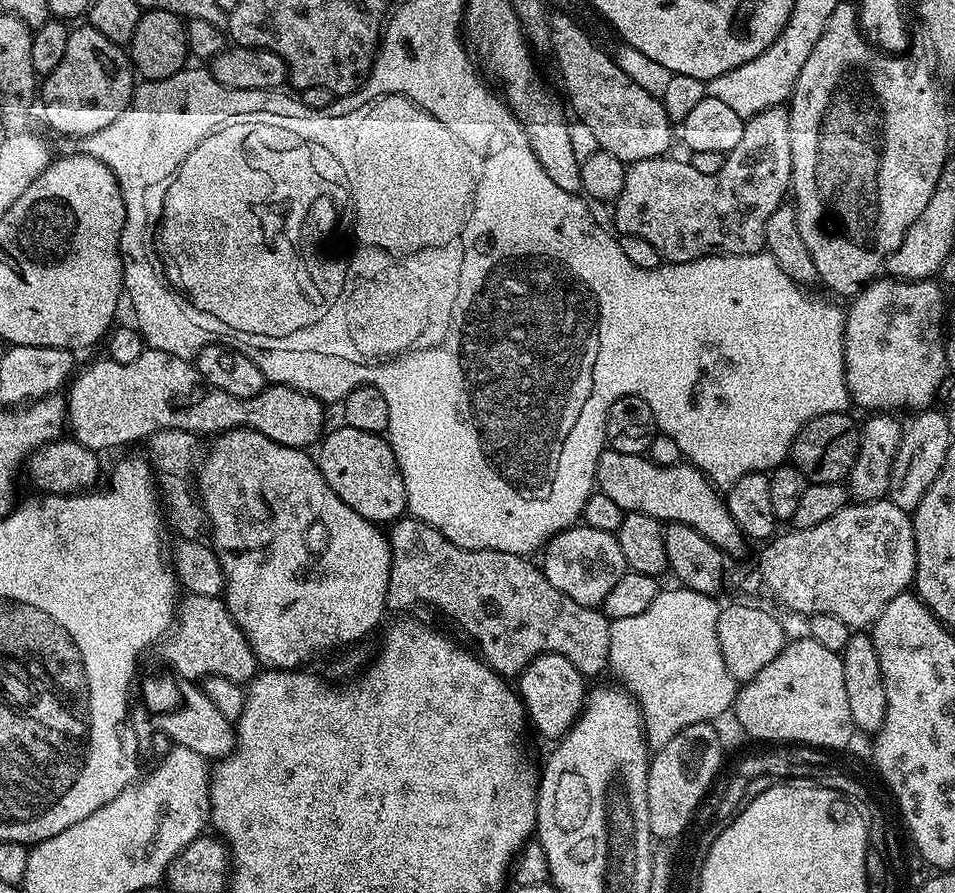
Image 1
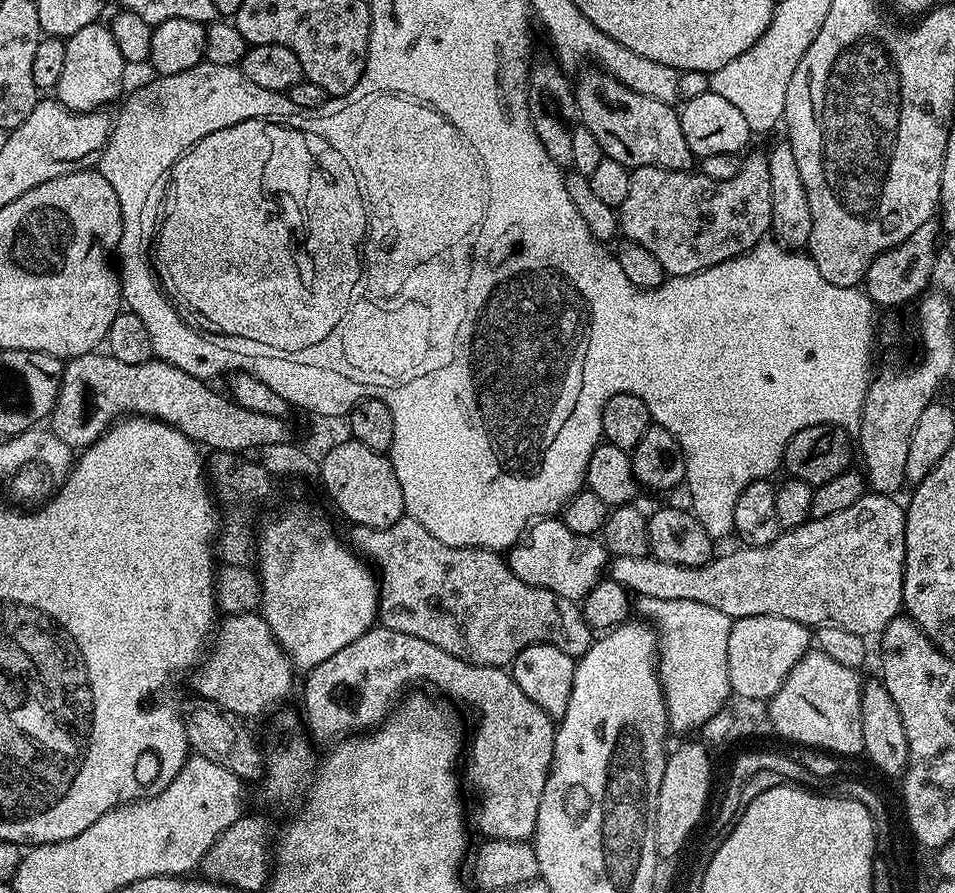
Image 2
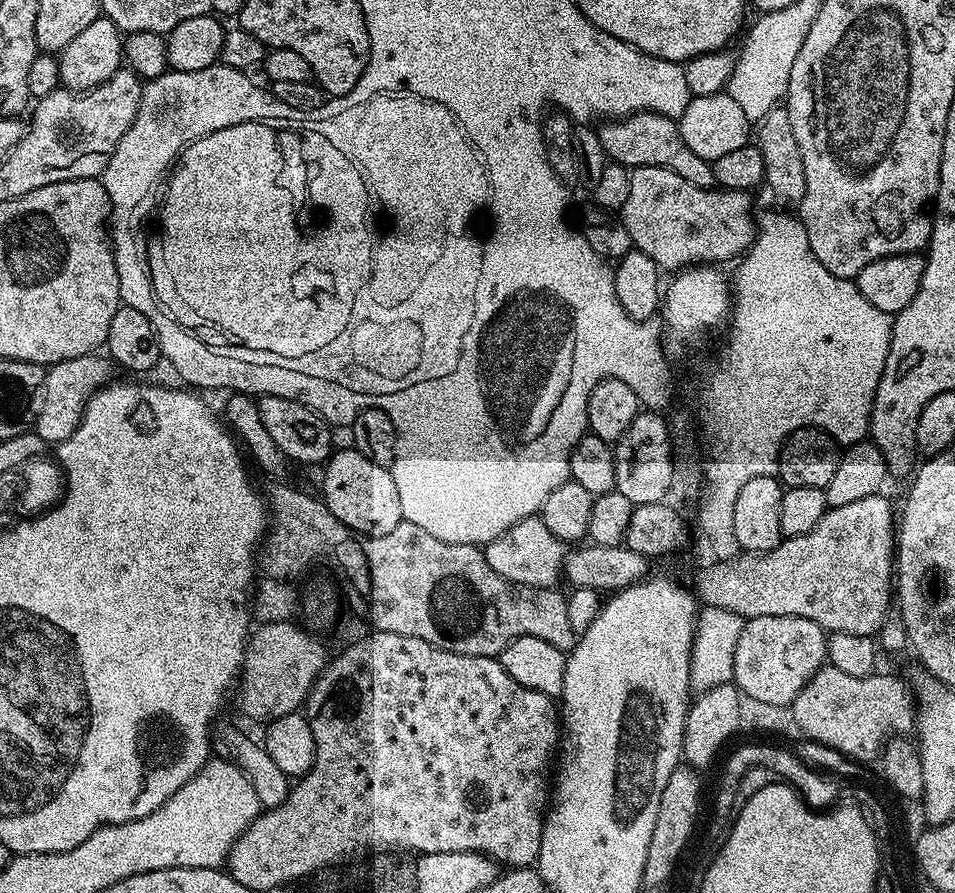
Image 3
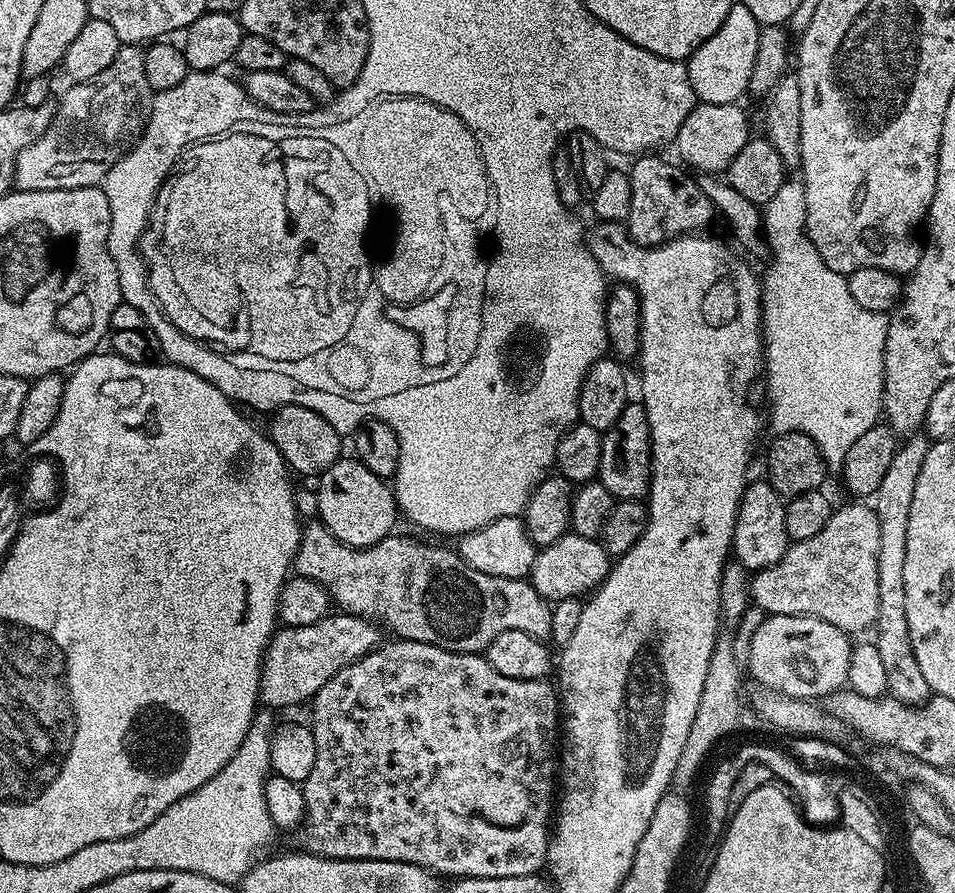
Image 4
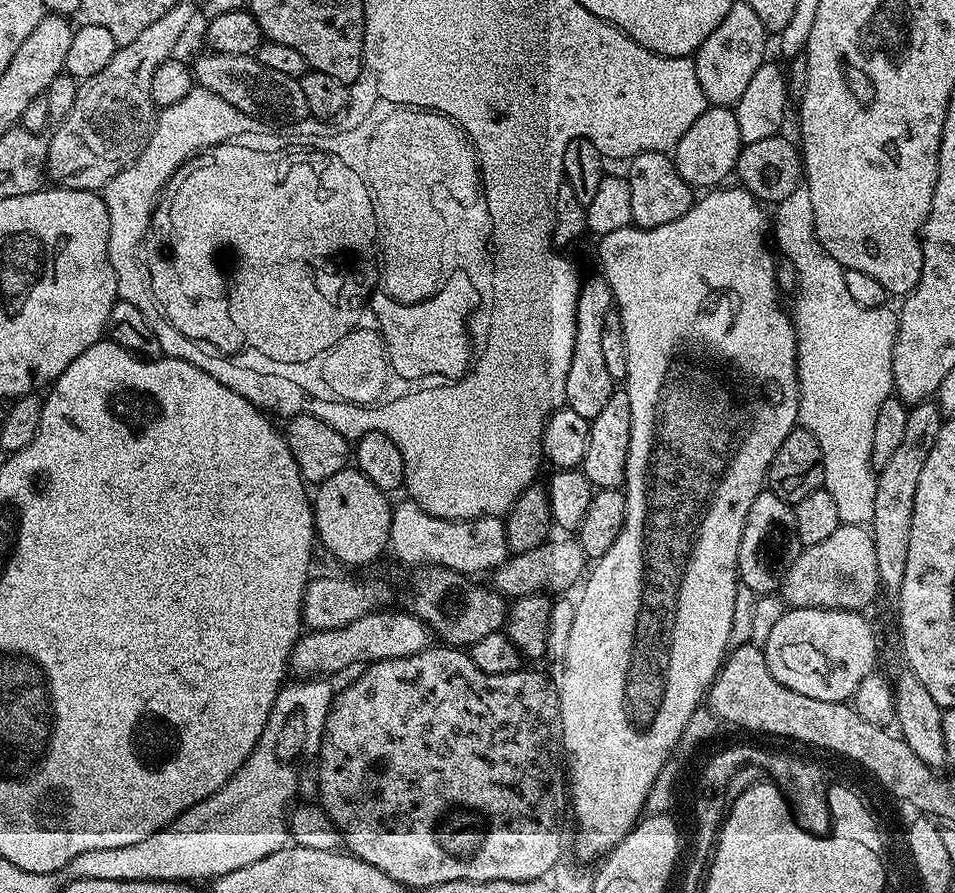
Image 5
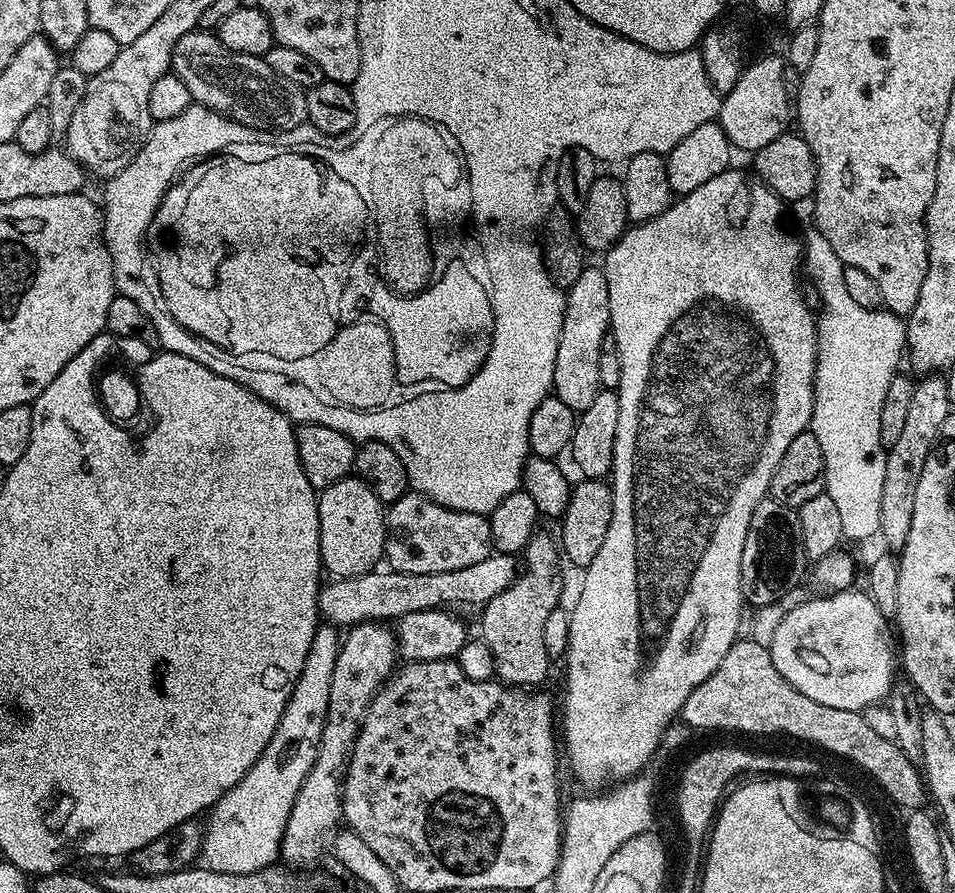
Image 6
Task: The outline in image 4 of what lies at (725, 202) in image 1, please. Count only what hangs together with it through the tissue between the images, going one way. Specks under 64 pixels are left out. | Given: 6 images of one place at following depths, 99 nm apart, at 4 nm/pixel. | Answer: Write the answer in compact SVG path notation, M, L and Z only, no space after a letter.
M660 154L637 155L633 159L636 161L632 168L627 169L630 182L630 214L626 227L632 235L632 241L646 249L665 244L679 236L699 233L707 229L704 227L711 222L712 216L714 217L710 198L702 194L696 184L696 176L685 171L679 163L671 164L656 155Z

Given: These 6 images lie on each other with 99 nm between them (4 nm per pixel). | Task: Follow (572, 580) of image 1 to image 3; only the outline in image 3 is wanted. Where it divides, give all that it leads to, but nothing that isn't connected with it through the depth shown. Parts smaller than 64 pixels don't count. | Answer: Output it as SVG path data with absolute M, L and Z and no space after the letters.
M539 515L522 518L522 522L510 526L510 530L483 545L483 549L486 562L490 562L497 574L502 574L502 578L510 582L531 588L556 588L561 583L564 559L569 553L566 545L546 530Z

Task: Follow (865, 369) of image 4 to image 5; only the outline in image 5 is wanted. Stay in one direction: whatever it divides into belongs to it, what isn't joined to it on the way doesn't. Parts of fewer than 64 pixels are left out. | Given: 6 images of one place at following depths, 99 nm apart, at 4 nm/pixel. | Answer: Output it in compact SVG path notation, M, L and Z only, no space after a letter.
M801 186L790 194L781 204L775 205L776 212L776 244L788 255L790 263L796 267L796 276L800 279L800 293L796 296L796 309L791 309L790 315L792 323L796 326L796 382L800 385L800 419L799 427L804 428L818 442L822 450L822 462L824 463L824 487L838 502L838 518L841 524L863 524L871 525L874 518L874 494L876 493L877 473L872 466L872 443L874 442L874 422L878 422L878 410L886 398L893 395L892 387L892 359L894 358L894 342L896 341L896 322L897 313L890 310L891 307L883 308L863 308L850 298L850 293L846 291L846 278L844 269L820 244L814 230L814 205L810 203L810 190L807 186Z

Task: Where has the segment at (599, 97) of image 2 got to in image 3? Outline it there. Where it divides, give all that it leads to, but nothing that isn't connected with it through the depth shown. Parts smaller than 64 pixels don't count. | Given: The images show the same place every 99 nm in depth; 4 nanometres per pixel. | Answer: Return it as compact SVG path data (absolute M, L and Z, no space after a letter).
M638 112L632 116L623 117L621 120L614 120L599 127L600 141L603 150L609 156L613 163L618 163L627 168L640 167L642 165L662 166L674 170L674 174L678 174L682 178L686 178L686 182L690 182L690 186L702 186L703 188L717 187L714 178L714 170L711 163L702 158L698 158L698 154L694 154L694 150L690 150L686 146L686 142L682 142L682 134L680 133L679 123L673 117L663 116L657 112Z

